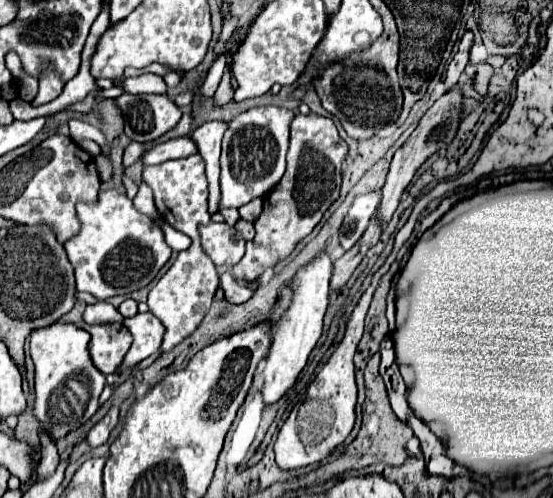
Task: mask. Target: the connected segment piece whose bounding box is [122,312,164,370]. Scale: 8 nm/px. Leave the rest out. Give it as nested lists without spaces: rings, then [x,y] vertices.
[[[152,312],[124,318],[124,326],[134,336],[134,344],[132,344],[130,352],[126,354],[126,362],[122,364],[122,370],[130,368],[130,366],[142,362],[144,358],[148,358],[150,354],[158,352],[158,348],[162,344],[162,336],[164,336],[162,322],[158,322],[158,318]]]

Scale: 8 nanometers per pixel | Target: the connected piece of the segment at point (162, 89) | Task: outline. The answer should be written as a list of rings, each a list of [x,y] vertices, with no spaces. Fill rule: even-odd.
[[[142,74],[136,78],[122,76],[114,80],[114,86],[120,86],[124,94],[166,94],[166,84],[162,76],[156,74]]]

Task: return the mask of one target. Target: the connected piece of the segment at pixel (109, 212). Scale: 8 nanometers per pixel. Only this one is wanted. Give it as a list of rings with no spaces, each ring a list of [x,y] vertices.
[[[116,188],[102,190],[94,204],[78,202],[76,204],[76,216],[80,220],[80,232],[74,238],[66,240],[64,248],[66,248],[68,258],[70,258],[70,262],[76,270],[78,292],[90,292],[98,300],[106,300],[106,298],[116,296],[116,294],[130,294],[134,290],[140,290],[140,288],[148,286],[154,280],[154,276],[158,274],[158,270],[172,256],[172,248],[166,244],[160,226],[150,216],[138,212],[134,208],[132,200]]]

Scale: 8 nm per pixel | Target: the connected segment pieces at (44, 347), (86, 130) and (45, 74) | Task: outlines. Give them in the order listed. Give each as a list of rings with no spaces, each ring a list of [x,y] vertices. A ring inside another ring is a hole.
[[[52,324],[48,328],[36,330],[34,336],[30,336],[30,354],[36,366],[34,374],[34,404],[32,404],[32,414],[38,418],[42,430],[56,442],[64,438],[68,432],[80,428],[84,422],[88,422],[96,410],[98,410],[98,396],[102,394],[102,388],[106,384],[106,378],[96,366],[90,362],[88,356],[88,342],[90,334],[80,330],[76,324]]]
[[[74,118],[74,120],[68,120],[68,126],[70,126],[70,136],[72,138],[76,138],[76,140],[80,140],[80,138],[88,138],[88,140],[93,140],[101,147],[101,153],[110,156],[110,148],[106,141],[106,136],[98,129],[96,126],[92,126],[92,124],[88,124],[88,122],[82,122],[82,120],[78,120],[78,118]]]
[[[46,64],[46,66],[42,68],[42,72],[40,72],[40,92],[38,92],[36,102],[38,102],[38,104],[46,104],[46,102],[58,98],[58,94],[62,92],[62,86],[64,86],[64,84],[66,84],[66,82],[52,70],[52,66]]]

